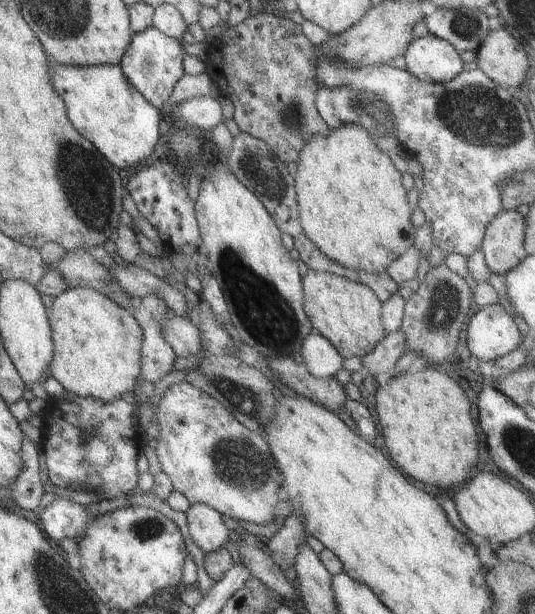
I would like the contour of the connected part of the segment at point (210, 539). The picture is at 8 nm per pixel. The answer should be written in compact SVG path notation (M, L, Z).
M191 504L185 513L190 539L204 554L220 549L229 541L230 531L222 514L210 505Z

